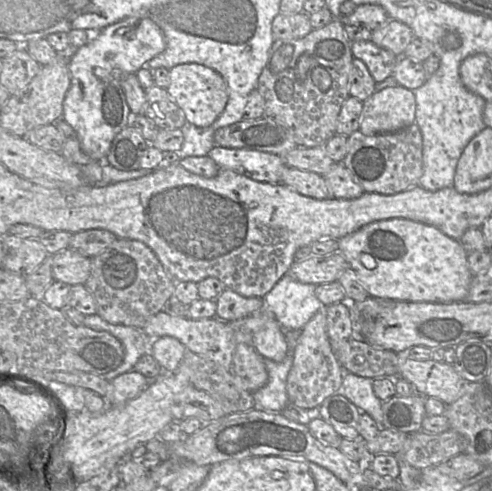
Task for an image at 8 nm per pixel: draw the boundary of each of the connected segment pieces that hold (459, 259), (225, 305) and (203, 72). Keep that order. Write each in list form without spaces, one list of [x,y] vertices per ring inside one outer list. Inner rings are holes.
[[[395,218],[372,222],[338,240],[340,252],[357,274],[373,298],[409,302],[448,303],[463,301],[469,291],[473,274],[468,266],[468,252],[460,241],[452,239],[438,228],[423,223]],[[361,254],[369,254],[376,261],[376,268],[369,270],[360,262]]]
[[[226,288],[216,299],[216,318],[225,322],[239,320],[265,309],[263,298],[245,297]]]
[[[196,63],[174,66],[169,70],[169,96],[182,109],[186,121],[200,128],[209,127],[224,111],[228,101],[226,81],[215,70]]]

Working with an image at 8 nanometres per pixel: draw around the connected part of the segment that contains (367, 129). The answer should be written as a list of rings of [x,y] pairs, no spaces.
[[[403,86],[374,92],[363,102],[360,131],[366,136],[393,133],[415,123],[414,92]]]

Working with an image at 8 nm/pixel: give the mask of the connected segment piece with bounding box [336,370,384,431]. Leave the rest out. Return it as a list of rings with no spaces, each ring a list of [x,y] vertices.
[[[344,370],[344,378],[339,391],[336,394],[345,396],[361,412],[369,414],[376,424],[379,425],[379,431],[382,427],[383,412],[382,403],[373,391],[374,379],[365,378],[352,374]]]

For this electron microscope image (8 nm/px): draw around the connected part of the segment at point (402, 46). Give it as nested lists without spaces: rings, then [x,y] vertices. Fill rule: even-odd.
[[[390,20],[371,32],[370,41],[380,48],[391,51],[397,57],[403,57],[406,47],[414,38],[410,27],[398,20]]]

